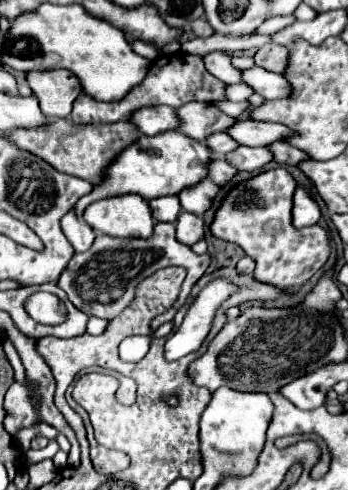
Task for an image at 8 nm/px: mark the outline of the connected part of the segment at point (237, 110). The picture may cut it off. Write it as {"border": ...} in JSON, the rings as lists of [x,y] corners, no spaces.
{"border":[[[219,101],[219,105],[215,105],[219,111],[223,111],[225,115],[229,117],[239,117],[243,113],[247,113],[249,109],[249,103],[243,101],[243,103],[231,103],[231,101]]]}

